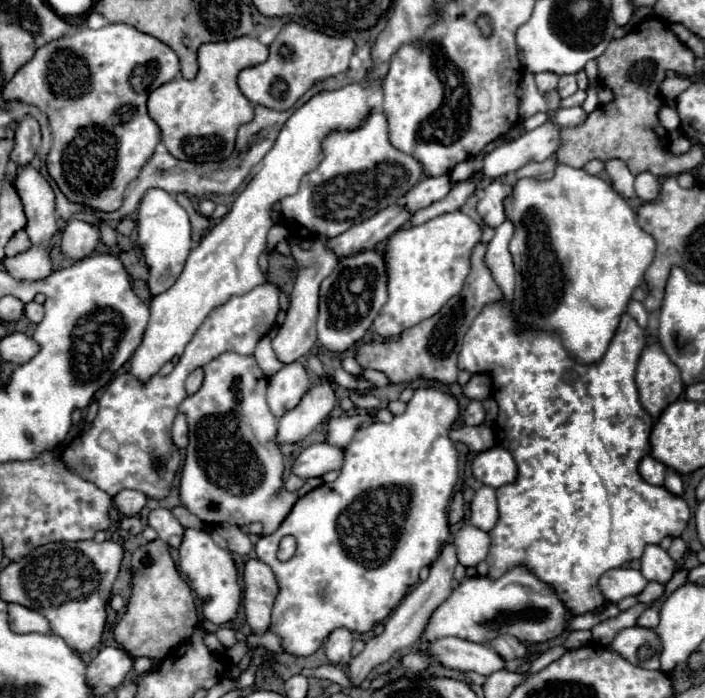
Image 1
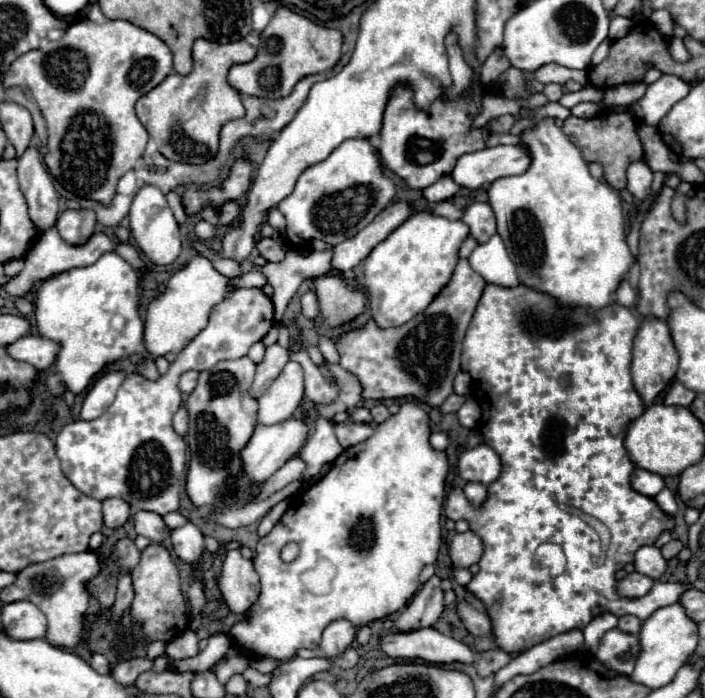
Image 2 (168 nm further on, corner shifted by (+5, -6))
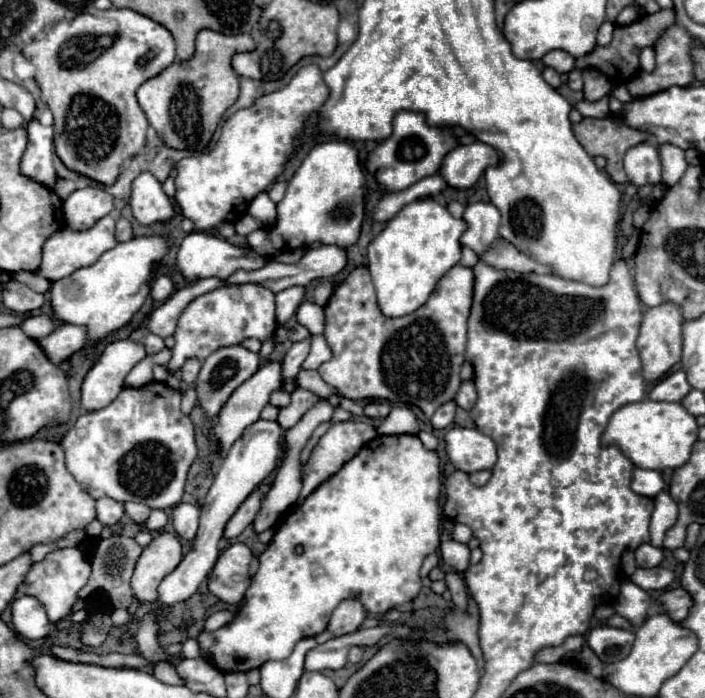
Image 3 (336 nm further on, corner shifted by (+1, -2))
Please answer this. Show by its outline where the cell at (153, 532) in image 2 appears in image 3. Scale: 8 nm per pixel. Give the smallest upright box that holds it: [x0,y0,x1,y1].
[124,501,150,525]

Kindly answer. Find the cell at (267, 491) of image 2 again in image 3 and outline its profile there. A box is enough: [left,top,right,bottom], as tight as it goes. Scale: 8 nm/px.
[224,485,268,539]

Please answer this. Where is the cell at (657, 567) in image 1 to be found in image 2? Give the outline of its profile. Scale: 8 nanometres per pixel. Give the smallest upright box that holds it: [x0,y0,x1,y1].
[636,547,666,579]

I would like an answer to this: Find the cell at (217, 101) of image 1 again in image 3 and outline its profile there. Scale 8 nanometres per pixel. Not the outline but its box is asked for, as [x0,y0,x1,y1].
[138,29,254,151]

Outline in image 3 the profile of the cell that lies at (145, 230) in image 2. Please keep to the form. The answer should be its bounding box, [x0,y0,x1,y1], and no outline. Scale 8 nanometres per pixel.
[130,171,174,225]

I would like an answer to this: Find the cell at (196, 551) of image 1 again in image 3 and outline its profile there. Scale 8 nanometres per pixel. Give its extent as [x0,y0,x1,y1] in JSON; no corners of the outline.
[172,503,200,541]

